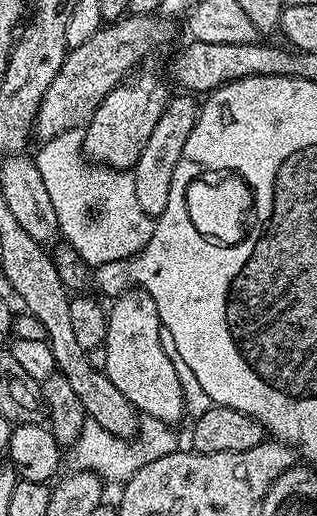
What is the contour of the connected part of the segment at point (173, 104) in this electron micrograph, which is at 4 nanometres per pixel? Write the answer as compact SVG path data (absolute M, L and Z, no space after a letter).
M178 94L167 102L164 113L160 113L160 121L156 121L156 129L152 129L152 137L148 137L148 145L144 145L144 153L140 153L132 168L136 185L136 201L140 201L140 209L144 209L144 213L151 217L162 215L165 207L168 206L168 192L172 189L172 173L176 173L180 153L184 153L184 141L188 139L188 133L192 131L194 122L198 119L199 104L193 103L190 100L193 98L189 94Z

